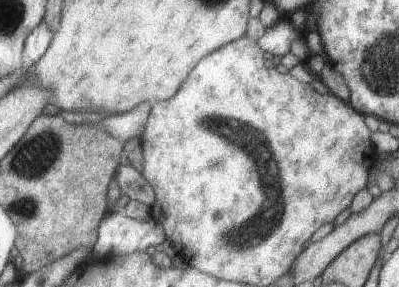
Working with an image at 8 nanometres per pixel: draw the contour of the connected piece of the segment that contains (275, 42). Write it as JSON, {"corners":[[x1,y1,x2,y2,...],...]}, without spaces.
{"corners":[[279,19,273,26,266,28,262,38,256,40,263,52,283,58,290,52,292,41,304,37,303,32,297,31,291,21]]}

